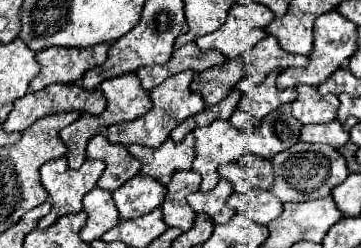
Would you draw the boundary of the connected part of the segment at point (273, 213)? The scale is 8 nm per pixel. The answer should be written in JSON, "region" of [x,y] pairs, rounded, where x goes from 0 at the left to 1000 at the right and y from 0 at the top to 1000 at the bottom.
{"region":[[[706,770],[706,778],[640,778],[629,802],[629,827],[657,851],[684,867],[695,891],[740,907],[745,891],[767,883],[784,859],[784,819],[751,778],[751,770]]]}

